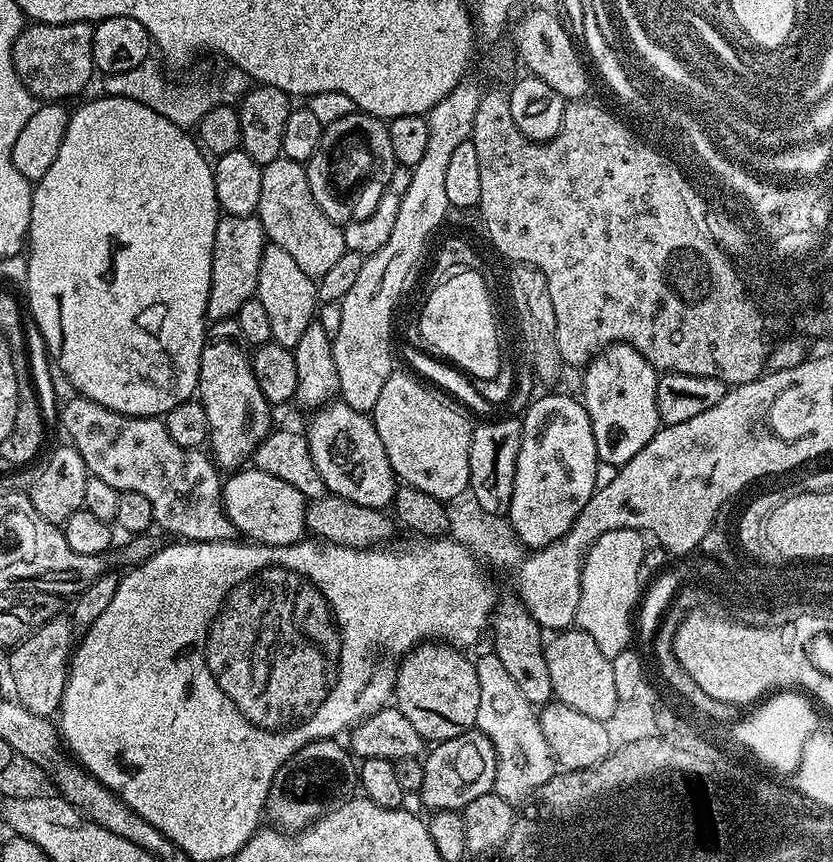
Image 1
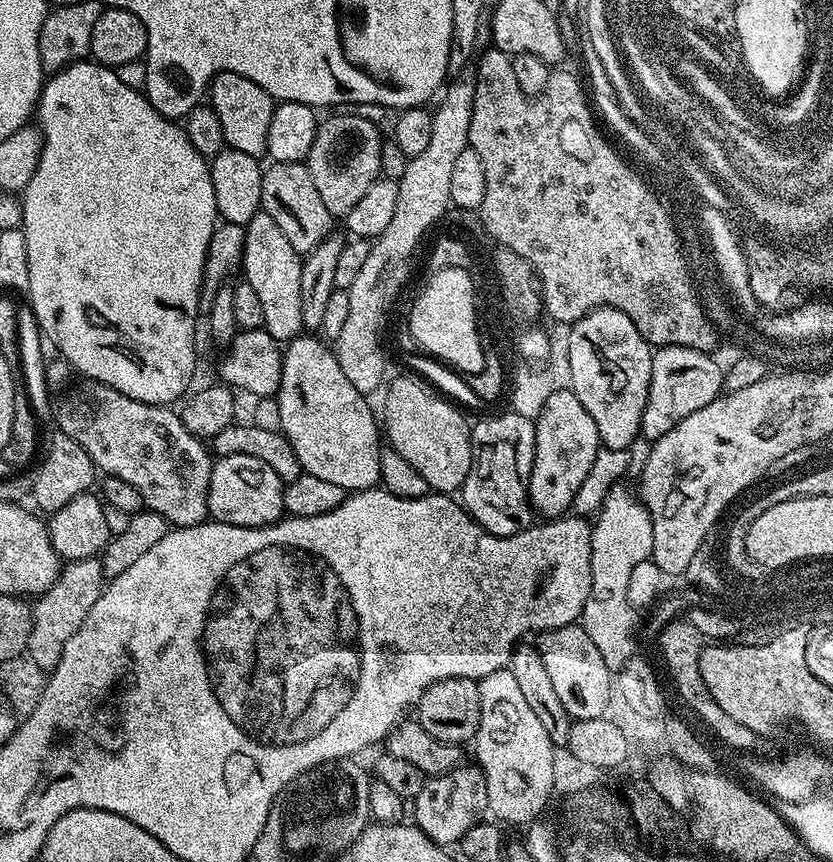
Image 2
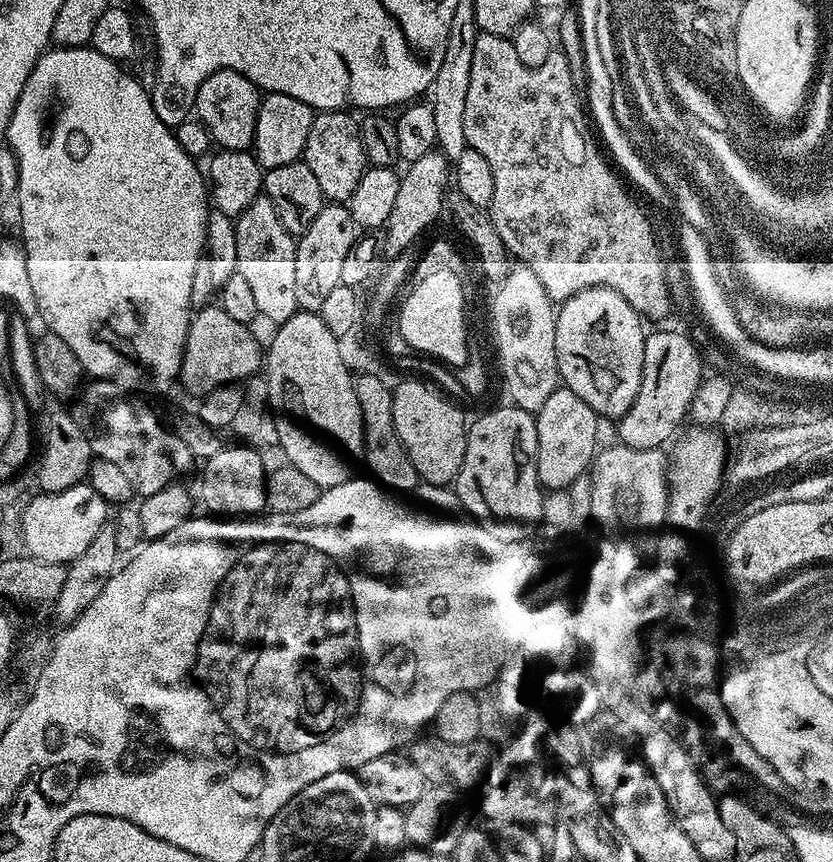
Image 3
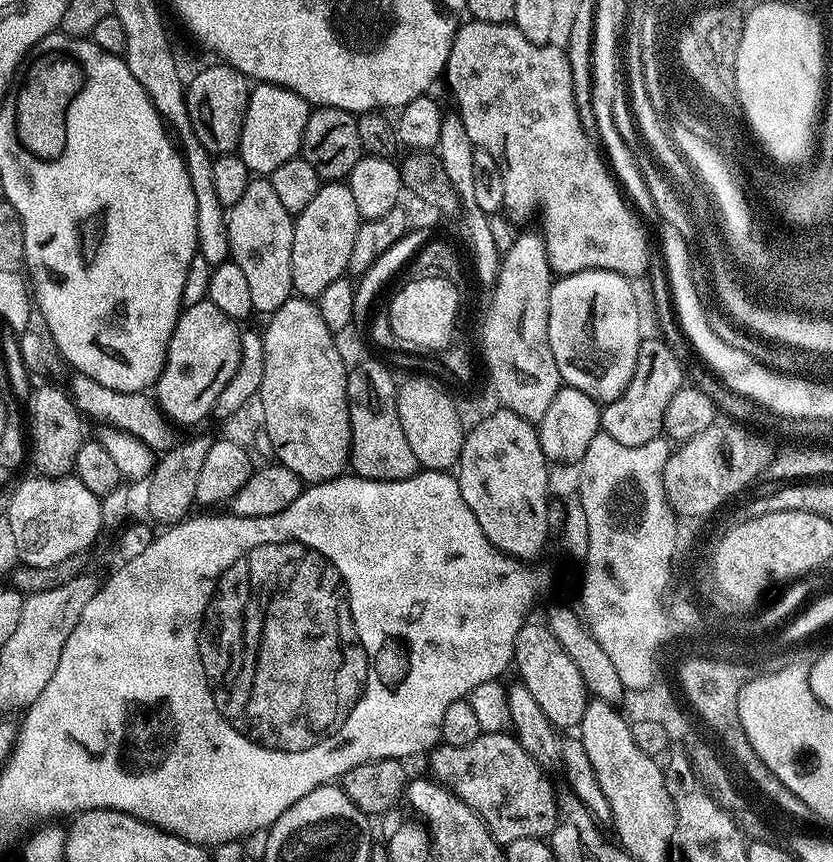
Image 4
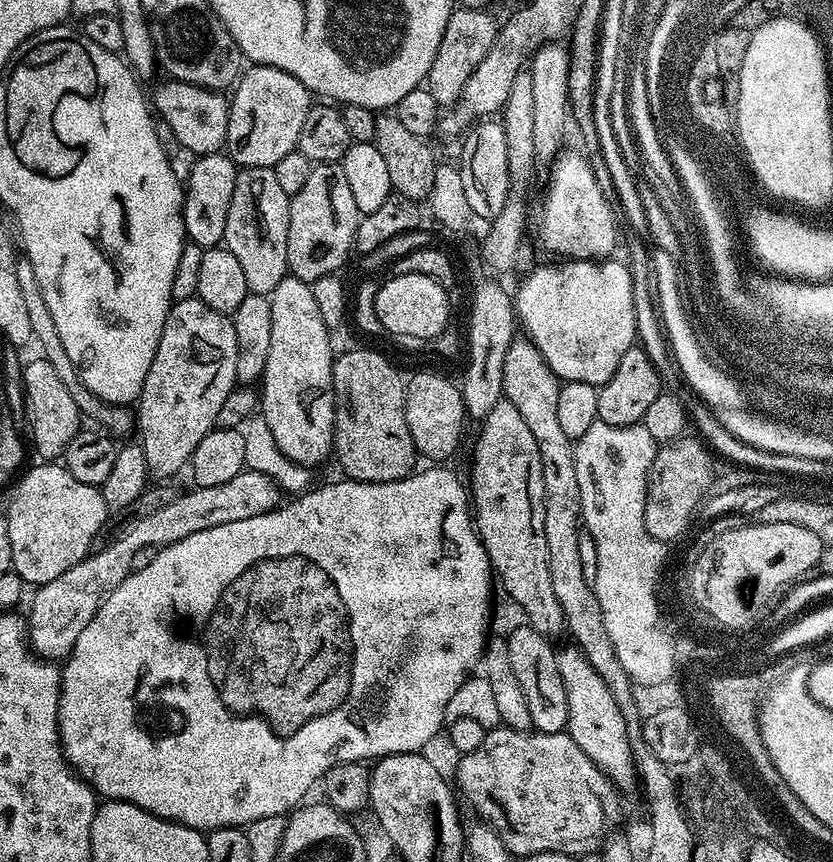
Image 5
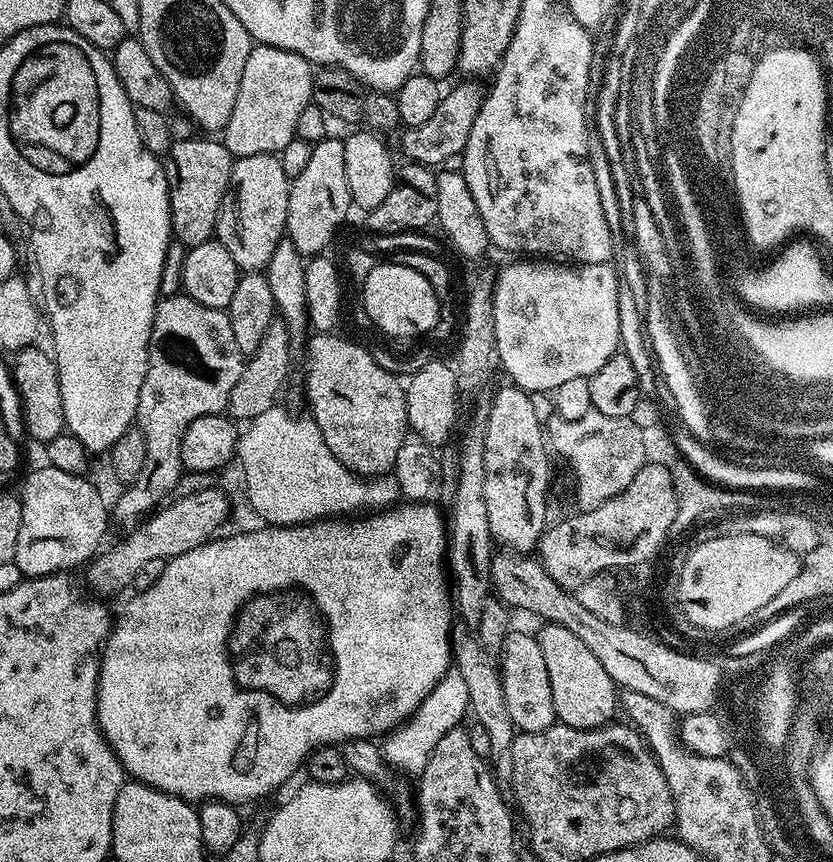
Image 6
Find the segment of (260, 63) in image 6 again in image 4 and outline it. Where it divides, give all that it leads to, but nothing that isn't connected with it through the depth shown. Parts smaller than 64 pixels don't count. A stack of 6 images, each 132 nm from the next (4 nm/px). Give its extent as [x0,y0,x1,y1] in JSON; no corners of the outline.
[238,83,310,178]

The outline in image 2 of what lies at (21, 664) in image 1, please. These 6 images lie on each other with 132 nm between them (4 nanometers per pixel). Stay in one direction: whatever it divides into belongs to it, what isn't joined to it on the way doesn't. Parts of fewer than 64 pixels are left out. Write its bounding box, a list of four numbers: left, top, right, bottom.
[25,557,105,672]

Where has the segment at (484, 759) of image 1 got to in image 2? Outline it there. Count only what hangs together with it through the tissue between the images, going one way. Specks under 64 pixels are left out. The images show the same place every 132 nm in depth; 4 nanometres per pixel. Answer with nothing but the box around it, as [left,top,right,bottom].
[414,762,488,846]

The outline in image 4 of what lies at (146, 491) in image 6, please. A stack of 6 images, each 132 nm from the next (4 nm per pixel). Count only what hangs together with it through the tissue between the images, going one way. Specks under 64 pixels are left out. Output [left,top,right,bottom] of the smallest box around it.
[154,300,240,425]

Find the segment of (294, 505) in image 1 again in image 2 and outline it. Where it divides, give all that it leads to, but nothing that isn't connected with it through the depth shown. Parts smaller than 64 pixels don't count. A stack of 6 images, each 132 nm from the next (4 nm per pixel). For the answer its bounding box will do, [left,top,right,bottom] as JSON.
[208,454,285,528]

